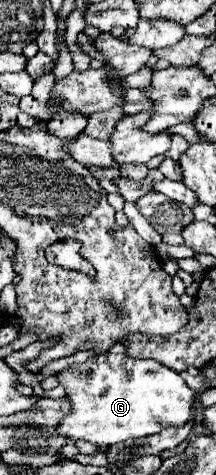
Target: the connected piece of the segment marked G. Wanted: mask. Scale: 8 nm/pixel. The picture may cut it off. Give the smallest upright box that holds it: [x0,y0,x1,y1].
[58,354,196,446]

